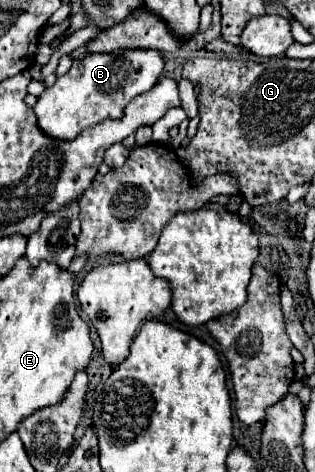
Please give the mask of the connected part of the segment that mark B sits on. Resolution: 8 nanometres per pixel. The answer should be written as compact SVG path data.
M126 48L118 52L84 52L82 58L76 58L70 72L64 76L58 76L56 84L46 88L42 96L38 96L38 102L34 106L34 112L38 116L38 124L48 136L60 138L60 140L74 140L82 130L96 126L104 120L118 120L124 116L126 104L130 104L136 96L148 92L154 88L158 78L164 70L164 58L160 50L140 50L140 48Z

